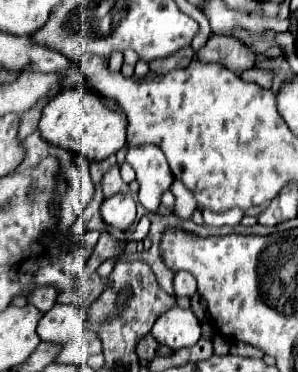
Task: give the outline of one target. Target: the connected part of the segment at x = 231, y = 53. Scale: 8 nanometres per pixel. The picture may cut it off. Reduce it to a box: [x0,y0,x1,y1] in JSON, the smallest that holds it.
[196,35,256,75]

